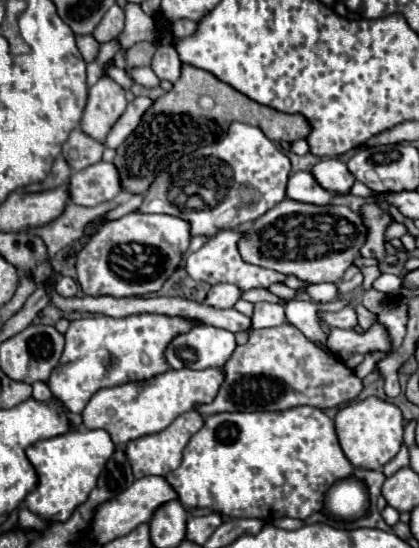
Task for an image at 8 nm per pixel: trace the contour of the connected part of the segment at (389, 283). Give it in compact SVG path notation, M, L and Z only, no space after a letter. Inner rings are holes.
M380 275L376 281L374 281L374 289L376 291L380 291L380 293L394 293L394 291L398 291L400 289L400 285L402 285L402 281L400 281L400 277L398 275Z

